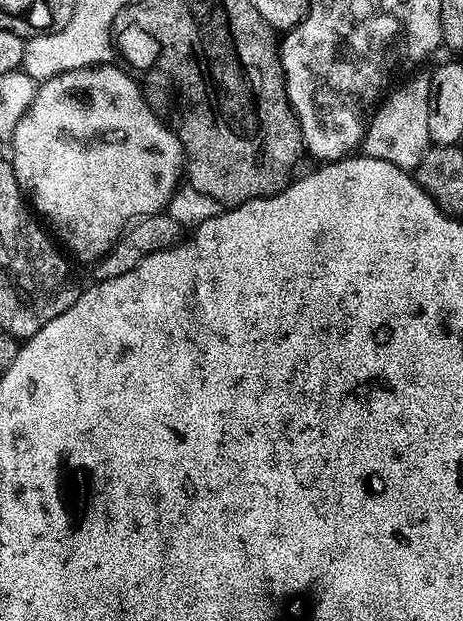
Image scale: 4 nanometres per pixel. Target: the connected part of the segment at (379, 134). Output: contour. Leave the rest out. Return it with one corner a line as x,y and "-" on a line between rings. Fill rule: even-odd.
430,77
415,78
386,105
380,105
370,119
367,134
363,138
362,153
369,158
385,160
397,164
397,168
411,172
425,156
428,146
432,145
429,136
429,88

